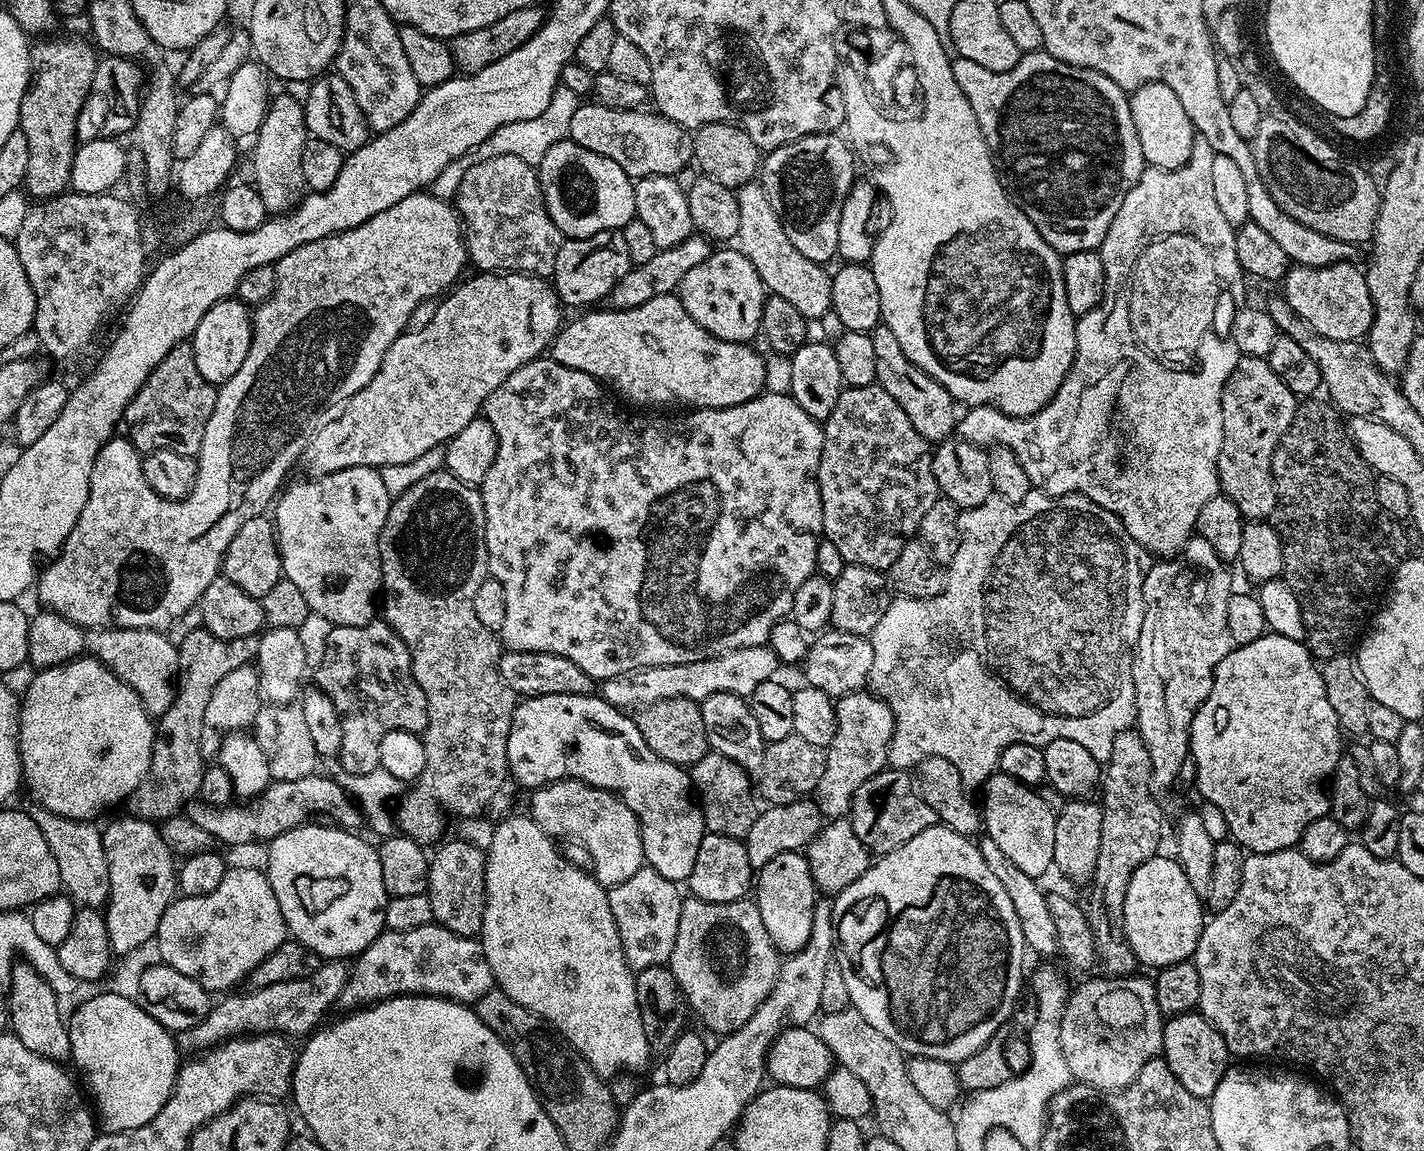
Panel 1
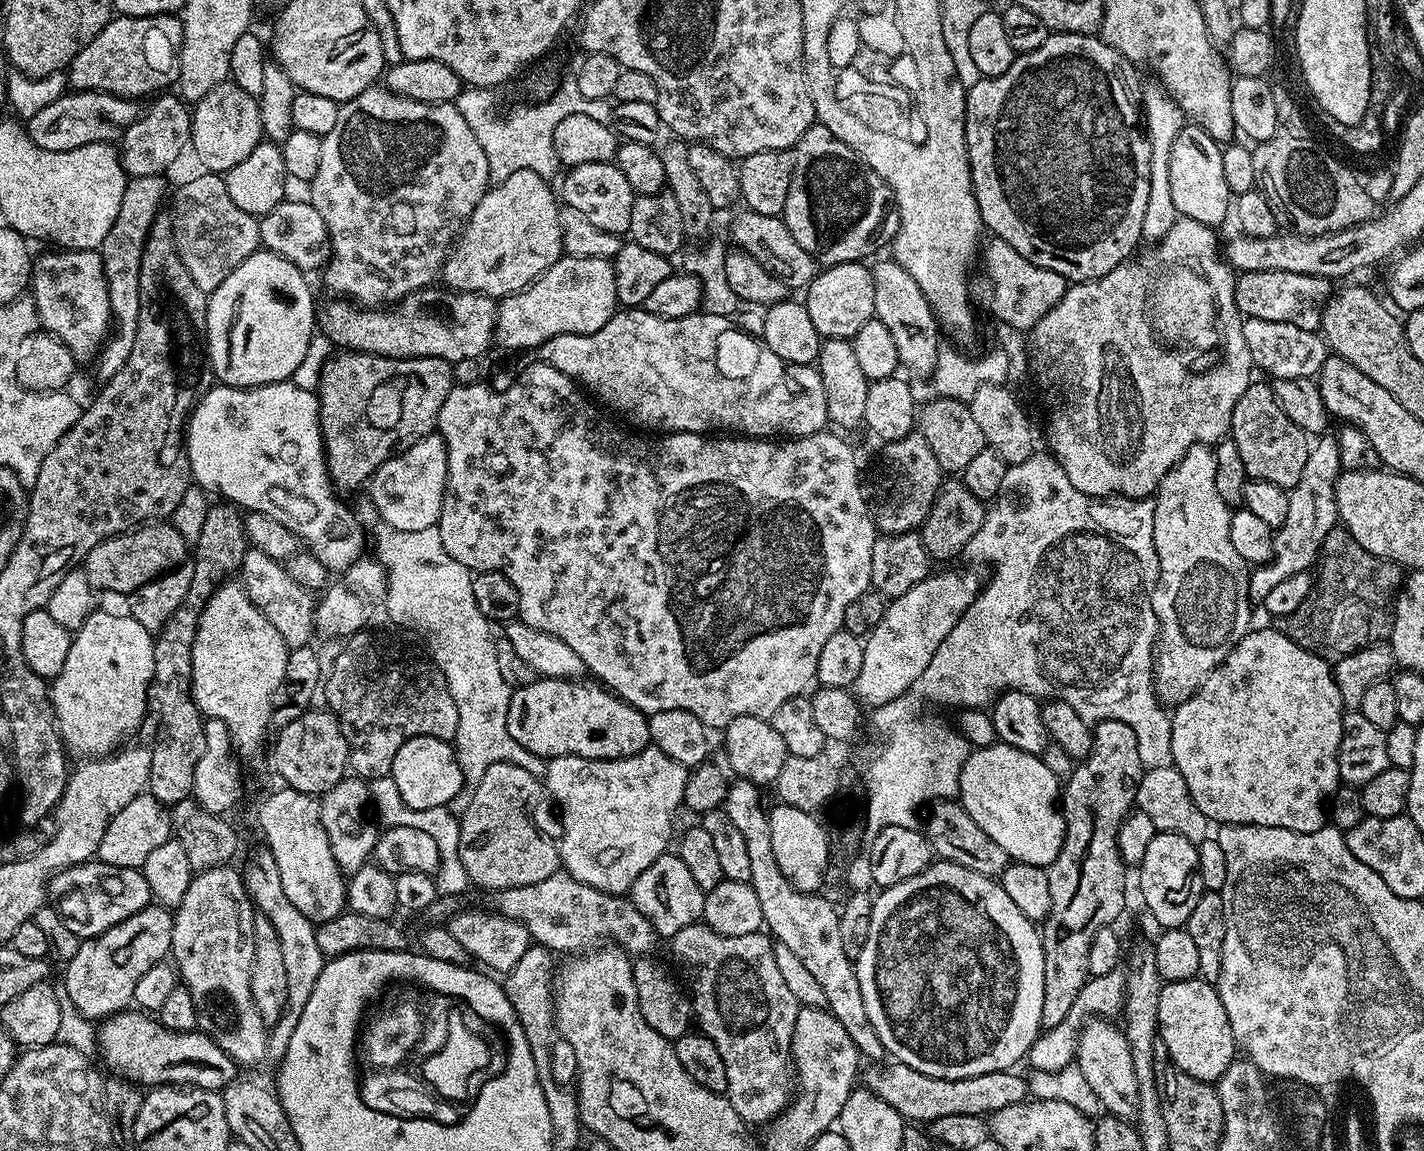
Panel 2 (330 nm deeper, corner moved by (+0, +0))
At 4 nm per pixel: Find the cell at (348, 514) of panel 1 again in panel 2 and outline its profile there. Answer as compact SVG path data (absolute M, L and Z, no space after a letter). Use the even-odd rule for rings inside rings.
M281 382L279 384L264 384L261 388L230 388L227 386L213 386L208 389L207 392L204 393L203 396L200 397L199 400L196 401L196 407L192 409L187 421L186 421L186 447L188 450L188 461L190 462L190 470L192 471L192 479L205 493L211 494L210 492L217 492L217 497L223 498L225 501L231 502L237 509L245 510L244 508L249 508L252 512L261 512L264 516L269 516L272 520L277 520L278 523L281 524L282 527L285 528L288 532L293 532L296 536L301 536L302 539L305 540L307 547L314 553L314 555L319 558L319 560L324 563L330 570L343 570L352 565L356 560L361 559L362 552L360 552L360 547L363 546L364 540L360 537L360 528L356 525L356 520L352 517L352 512L348 508L343 508L340 505L341 497L338 495L337 489L334 487L334 481L331 476L329 476L328 472L328 462L329 457L326 453L326 447L324 444L324 439L322 438L322 434L320 433L320 401L318 399L317 393L315 391L308 391L306 389L300 389L294 383L291 382Z

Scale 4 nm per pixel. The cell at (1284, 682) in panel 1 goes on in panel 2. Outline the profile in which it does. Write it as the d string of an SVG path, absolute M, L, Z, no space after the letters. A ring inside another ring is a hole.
M1264 628L1261 632L1249 631L1230 650L1230 654L1216 667L1200 684L1199 690L1190 699L1175 705L1172 717L1172 763L1182 778L1186 778L1186 786L1190 790L1190 798L1194 798L1194 806L1206 814L1210 822L1222 824L1253 824L1254 826L1270 826L1282 830L1295 832L1316 832L1326 824L1326 805L1331 801L1341 783L1338 770L1338 750L1344 735L1342 722L1344 721L1345 706L1342 694L1338 694L1338 686L1334 675L1334 668L1327 660L1308 652L1298 646L1291 638L1279 630Z

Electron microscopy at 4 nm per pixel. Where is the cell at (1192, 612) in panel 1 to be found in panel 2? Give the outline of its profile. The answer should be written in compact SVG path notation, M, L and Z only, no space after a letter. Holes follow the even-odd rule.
M1195 444L1190 446L1190 450L1186 450L1186 454L1182 454L1180 461L1164 475L1162 482L1157 486L1154 493L1156 501L1154 506L1154 534L1152 535L1154 544L1150 548L1153 553L1156 553L1156 563L1154 564L1158 569L1158 575L1151 593L1158 629L1158 643L1154 653L1152 675L1156 685L1156 696L1161 705L1164 706L1175 706L1190 699L1199 690L1201 682L1225 660L1233 646L1243 636L1248 635L1250 631L1248 623L1252 620L1252 608L1254 608L1253 601L1248 598L1248 573L1250 568L1249 565L1245 564L1242 554L1238 554L1238 550L1234 550L1234 542L1230 542L1230 522L1232 521L1233 509L1226 502L1222 502L1222 498L1218 495L1218 486L1214 486L1216 471L1218 471L1218 466L1216 465L1215 451L1207 444Z

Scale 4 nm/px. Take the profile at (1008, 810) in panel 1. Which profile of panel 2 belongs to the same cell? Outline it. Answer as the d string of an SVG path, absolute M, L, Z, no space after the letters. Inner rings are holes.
M992 743L985 748L976 748L969 751L968 761L960 771L959 803L964 809L1006 850L1006 854L1013 861L1021 864L1036 864L1046 869L1054 861L1062 847L1064 822L1061 812L1061 781L1050 772L1041 757L1035 752L1023 752L1009 744Z

